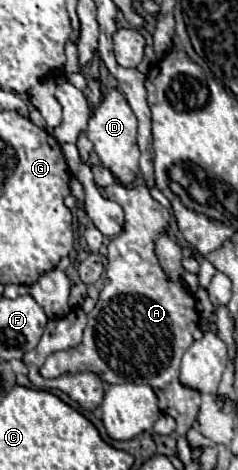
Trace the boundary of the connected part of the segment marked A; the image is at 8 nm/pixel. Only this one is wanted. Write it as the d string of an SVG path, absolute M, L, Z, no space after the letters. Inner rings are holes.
M112 184L106 188L110 200L118 202L126 214L124 230L108 244L106 282L96 308L88 314L84 340L78 348L54 352L42 366L44 378L64 372L92 368L108 384L148 384L154 388L160 410L176 420L176 434L184 436L194 426L202 394L180 382L180 358L192 346L192 330L198 328L194 296L184 288L184 278L170 278L154 254L154 240L168 228L170 212L152 198L146 186L126 188Z

